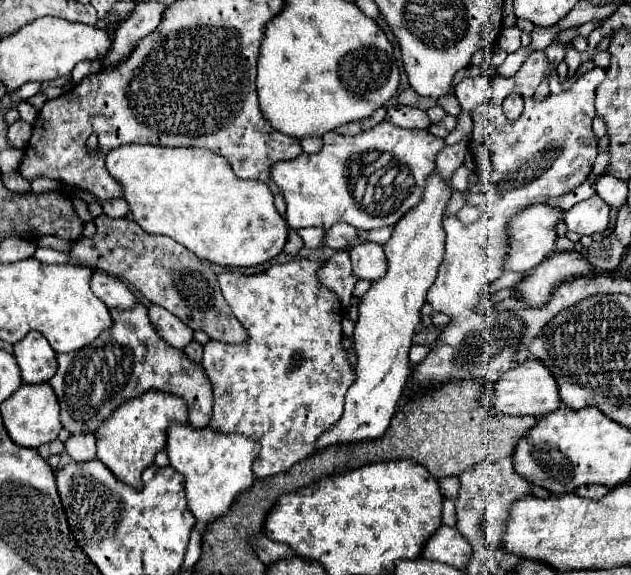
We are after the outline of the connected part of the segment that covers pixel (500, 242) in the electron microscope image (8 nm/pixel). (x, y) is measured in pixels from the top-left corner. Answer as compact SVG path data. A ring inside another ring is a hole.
M536 50L524 60L524 64L520 66L520 70L514 76L506 78L506 76L500 76L498 72L492 76L492 96L482 106L478 106L478 110L474 110L474 114L472 114L474 132L472 132L472 142L470 142L470 148L472 148L472 152L476 152L476 158L478 158L480 178L486 186L486 202L480 204L482 216L474 224L462 224L456 216L444 218L446 254L440 264L438 276L428 290L428 302L434 312L452 316L452 322L448 324L448 328L442 330L442 334L438 334L438 340L436 340L432 352L426 356L426 360L416 366L414 374L410 374L412 386L416 386L416 390L418 390L418 386L422 386L422 390L424 390L424 384L426 384L426 388L440 386L446 380L480 378L484 382L492 382L514 366L514 352L518 350L520 338L522 338L522 322L518 322L518 318L514 318L512 312L496 310L496 308L492 308L488 312L476 312L474 306L482 300L482 296L480 296L482 288L488 282L502 276L502 264L506 258L506 244L508 244L508 238L506 238L508 220L532 204L540 204L550 198L572 192L590 174L594 160L598 156L598 138L592 132L592 118L596 116L594 94L604 78L604 74L606 72L602 68L592 68L590 72L582 74L570 90L564 90L558 80L558 74L556 74L556 64L552 64L542 50ZM544 78L550 78L550 92L544 100L534 100L536 88L540 86L540 82ZM510 94L520 94L524 98L524 112L516 122L510 122L502 114L502 102Z

